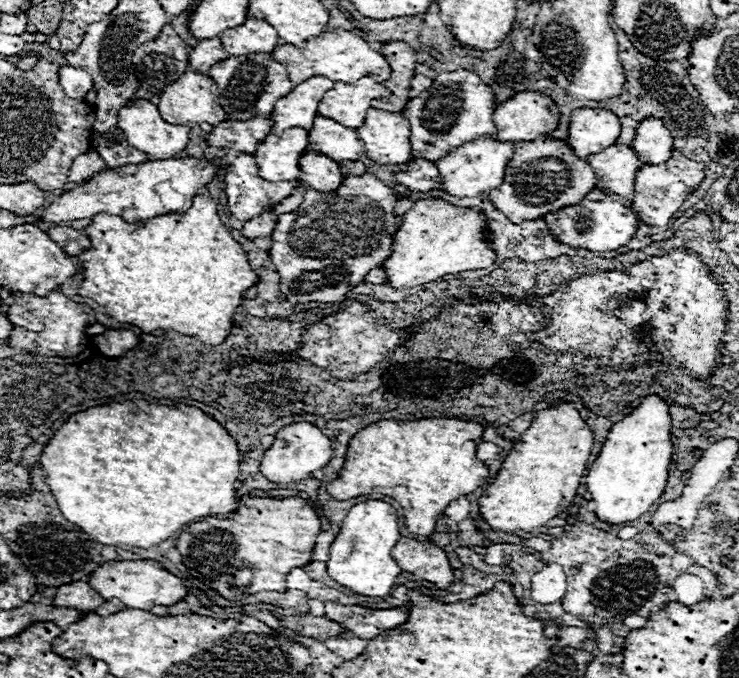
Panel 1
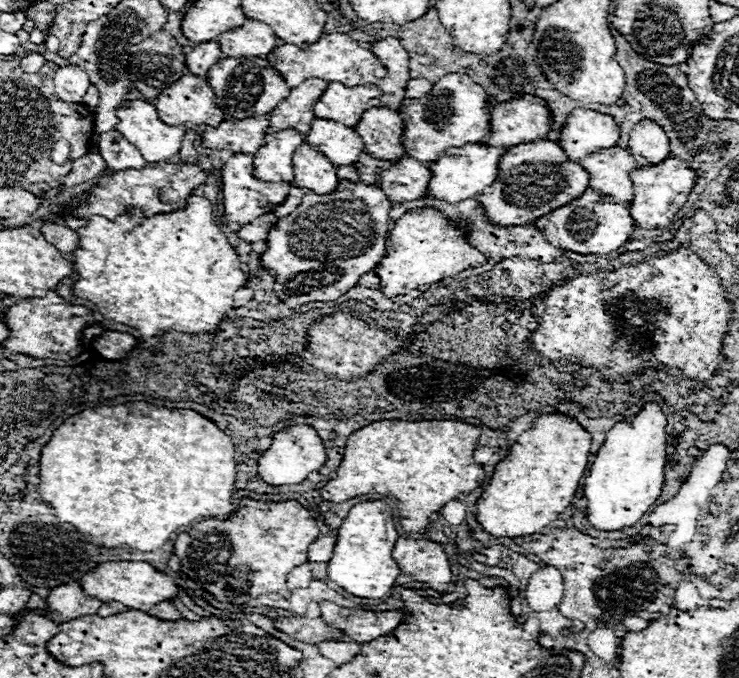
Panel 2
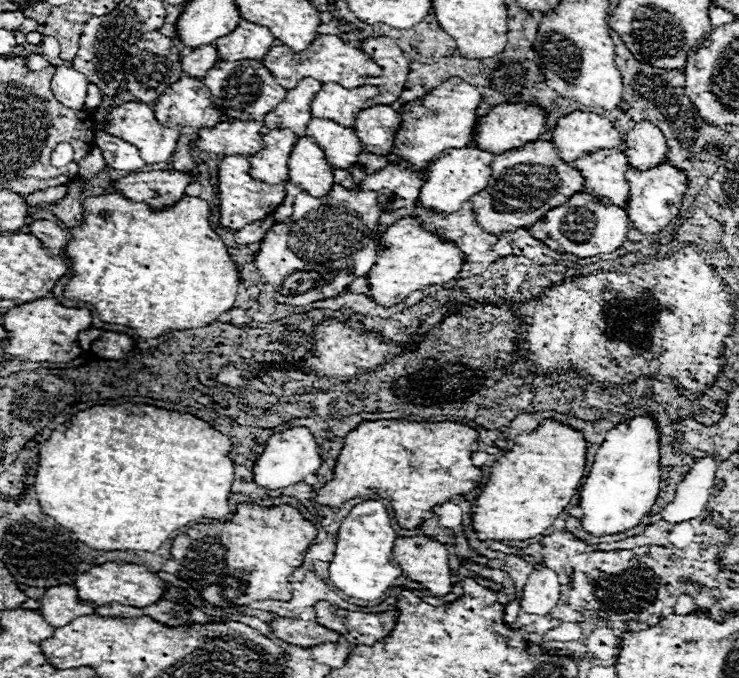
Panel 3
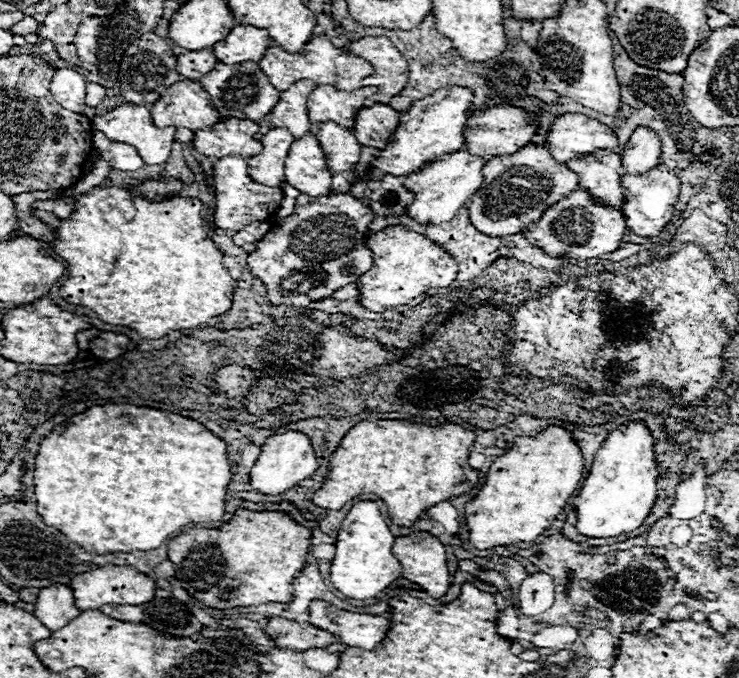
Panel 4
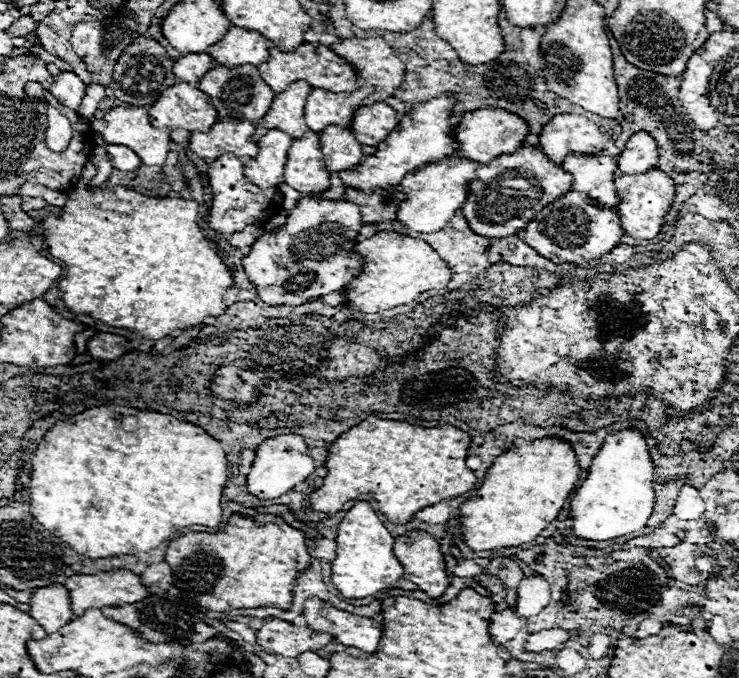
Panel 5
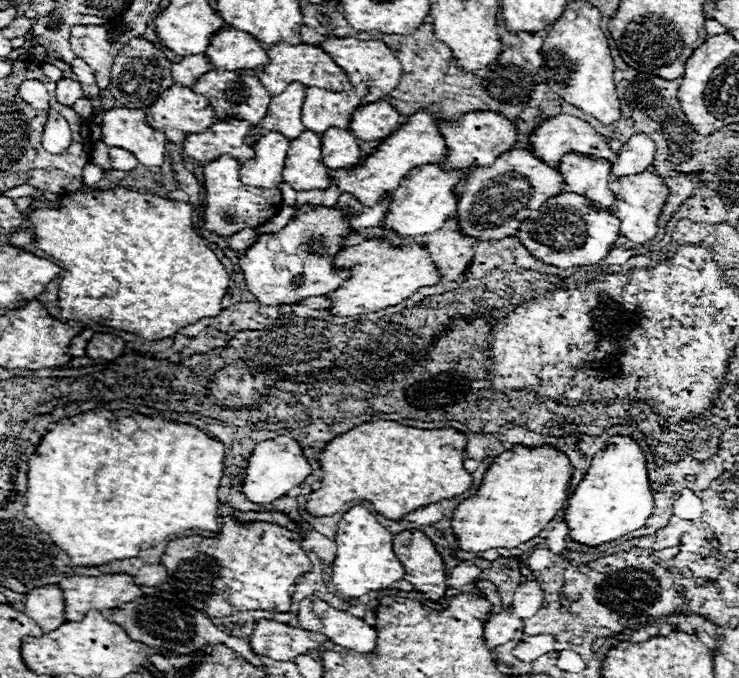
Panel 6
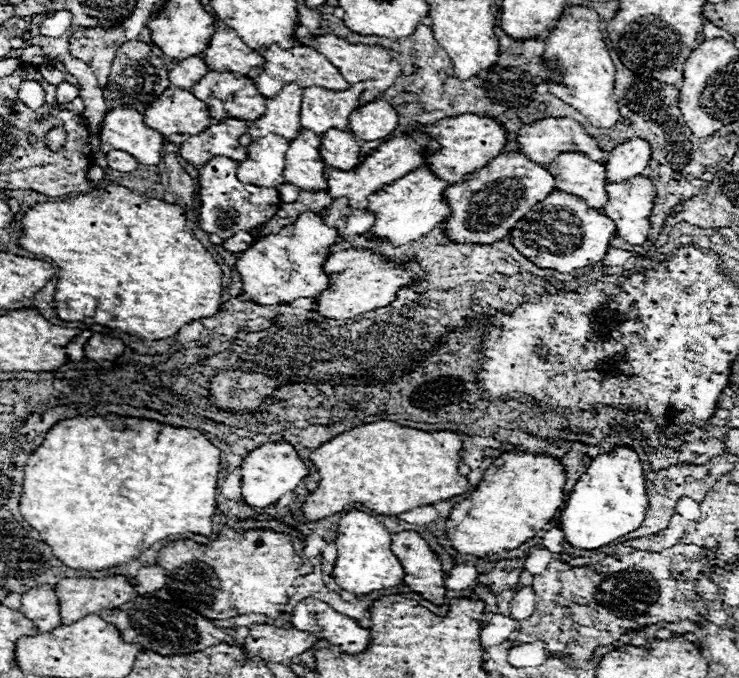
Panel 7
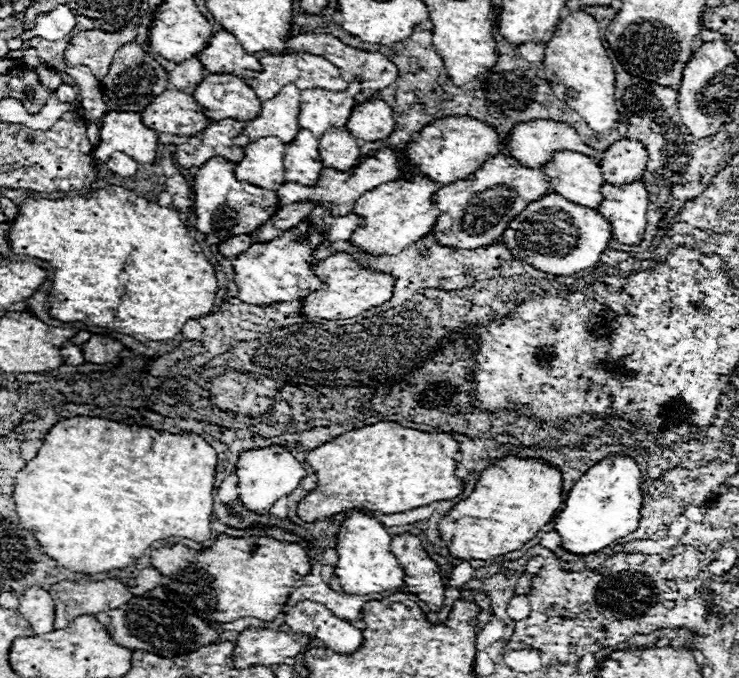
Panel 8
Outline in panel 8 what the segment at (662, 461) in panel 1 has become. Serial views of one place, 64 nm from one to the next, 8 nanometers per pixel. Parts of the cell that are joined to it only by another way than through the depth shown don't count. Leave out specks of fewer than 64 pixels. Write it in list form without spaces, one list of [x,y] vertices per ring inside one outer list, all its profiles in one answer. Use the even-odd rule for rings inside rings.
[[[612,454],[612,456],[602,458],[598,464],[594,464],[572,486],[572,490],[568,492],[564,510],[554,518],[554,522],[556,522],[554,530],[562,536],[562,546],[574,554],[590,554],[590,552],[598,552],[604,546],[612,544],[616,538],[622,538],[622,536],[634,532],[640,524],[640,510],[642,510],[640,482],[642,482],[642,472],[640,472],[638,464],[634,462],[634,458],[630,458],[630,456]]]

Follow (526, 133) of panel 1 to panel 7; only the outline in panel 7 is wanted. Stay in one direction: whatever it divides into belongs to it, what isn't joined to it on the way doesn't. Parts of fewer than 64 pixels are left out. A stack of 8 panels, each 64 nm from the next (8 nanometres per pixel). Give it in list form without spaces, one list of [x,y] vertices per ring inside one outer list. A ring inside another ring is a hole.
[[[462,114],[456,118],[444,118],[432,126],[428,126],[428,132],[440,142],[442,150],[432,152],[426,158],[426,166],[442,180],[448,182],[460,182],[462,176],[470,174],[472,170],[478,170],[482,166],[488,166],[498,154],[502,154],[508,132],[506,128],[488,116],[476,116],[476,114]]]

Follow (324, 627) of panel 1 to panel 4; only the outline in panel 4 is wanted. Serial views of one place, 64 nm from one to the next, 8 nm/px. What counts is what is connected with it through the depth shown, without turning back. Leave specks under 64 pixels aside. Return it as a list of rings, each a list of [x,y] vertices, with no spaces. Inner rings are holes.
[[[270,618],[266,624],[266,634],[274,638],[274,642],[282,648],[290,650],[308,650],[308,648],[324,648],[334,642],[340,642],[336,634],[330,634],[322,628],[312,626],[310,622],[294,622],[286,618]]]

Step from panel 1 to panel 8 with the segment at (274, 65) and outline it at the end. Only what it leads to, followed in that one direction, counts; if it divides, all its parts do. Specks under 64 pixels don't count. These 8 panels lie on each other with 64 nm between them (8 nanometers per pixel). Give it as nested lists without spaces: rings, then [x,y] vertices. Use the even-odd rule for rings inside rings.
[[[204,76],[194,92],[196,102],[212,120],[234,118],[240,122],[254,120],[262,102],[256,92],[240,76]]]

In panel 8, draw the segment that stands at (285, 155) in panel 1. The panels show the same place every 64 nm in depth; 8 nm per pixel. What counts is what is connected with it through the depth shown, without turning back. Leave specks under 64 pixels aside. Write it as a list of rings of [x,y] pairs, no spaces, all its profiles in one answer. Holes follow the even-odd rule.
[[[276,136],[244,146],[244,160],[234,166],[236,178],[260,188],[278,190],[284,184],[284,148],[286,144],[276,140]]]

